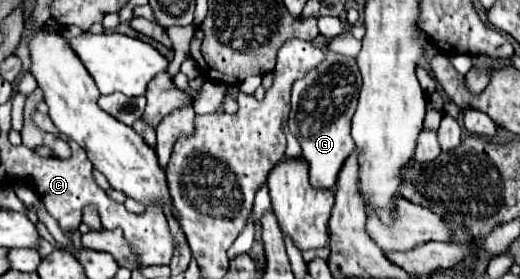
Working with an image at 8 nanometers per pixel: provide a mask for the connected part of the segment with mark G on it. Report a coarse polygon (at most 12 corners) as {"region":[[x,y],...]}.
{"region":[[334,52],[294,82],[288,126],[314,188],[354,152],[362,76]]}

